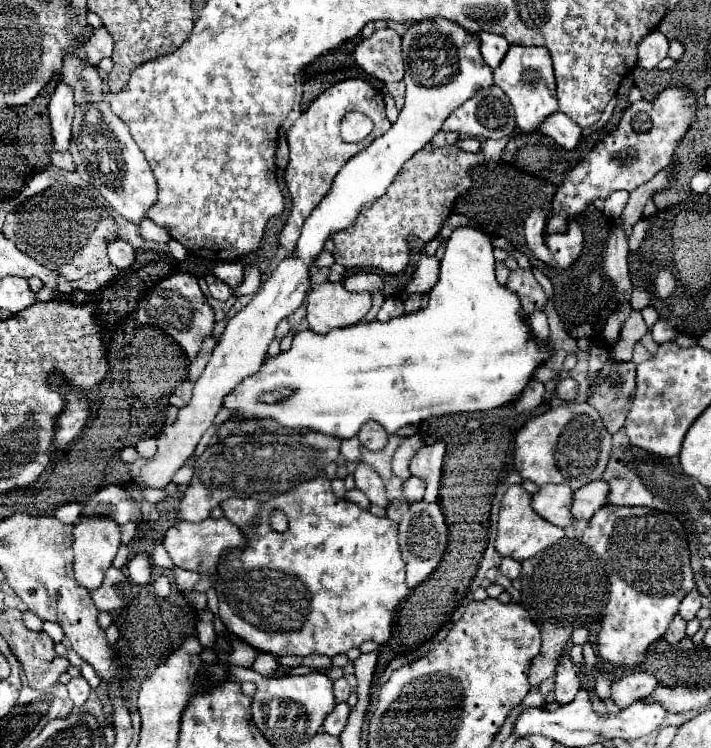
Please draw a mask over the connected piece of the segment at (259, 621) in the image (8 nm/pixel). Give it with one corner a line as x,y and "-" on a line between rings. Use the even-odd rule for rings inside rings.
318,471
314,479
300,483
294,493
276,495
266,503
232,497
220,507
224,517
238,525
242,535
246,535
246,547
224,551
216,571
218,615
228,631
254,645
254,649
276,657
312,653
334,657
352,647
360,647
364,641
382,645
390,639
394,609
410,593
404,581
404,561
394,521
376,517
346,499
338,499
330,489
324,471
-
272,509
280,509
288,517
286,533
278,533
270,527
-
252,519
258,519
260,525
252,525

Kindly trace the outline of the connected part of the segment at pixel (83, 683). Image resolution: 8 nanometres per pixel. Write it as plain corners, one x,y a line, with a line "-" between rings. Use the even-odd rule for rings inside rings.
84,677
72,679
66,687
70,691
70,699
74,701
74,705
82,705
90,695
90,685
88,685
88,681

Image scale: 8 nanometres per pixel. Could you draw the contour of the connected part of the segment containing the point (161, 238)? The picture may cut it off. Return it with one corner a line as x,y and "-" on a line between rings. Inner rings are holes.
146,217
140,221
138,231
140,231
140,237
146,239
146,241
158,241
158,243
170,241
170,235
166,235
166,229
158,227
154,221
150,221
150,219
146,219

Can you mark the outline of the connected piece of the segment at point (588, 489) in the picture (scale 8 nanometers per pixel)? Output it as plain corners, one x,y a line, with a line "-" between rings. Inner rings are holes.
602,479
588,483
586,487
580,487
572,497
574,499
570,509
572,517
588,521
600,507
606,505
606,495
608,495
608,487

